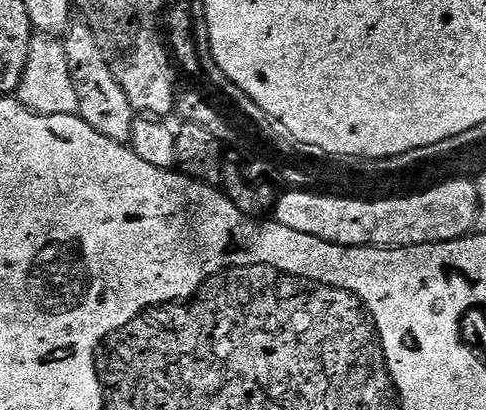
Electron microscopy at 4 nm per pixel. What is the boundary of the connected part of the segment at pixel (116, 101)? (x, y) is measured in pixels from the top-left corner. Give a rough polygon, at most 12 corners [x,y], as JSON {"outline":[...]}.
{"outline":[[92,26],[63,40],[79,115],[107,139],[129,143],[131,99]]}

